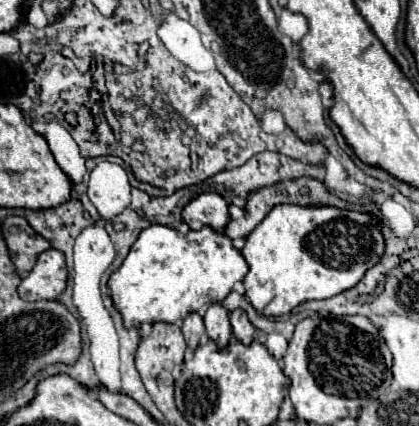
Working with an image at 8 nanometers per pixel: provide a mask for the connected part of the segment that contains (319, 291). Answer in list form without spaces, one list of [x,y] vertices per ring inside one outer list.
[[[279,204],[247,236],[245,246],[241,248],[241,254],[249,266],[249,272],[243,278],[245,298],[263,316],[289,314],[301,302],[331,298],[339,292],[353,288],[363,278],[365,270],[379,260],[379,256],[383,254],[383,248],[385,248],[385,242],[381,236],[379,220],[369,214],[345,212],[333,206]]]

